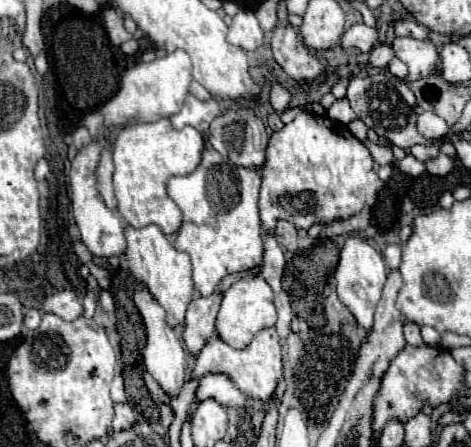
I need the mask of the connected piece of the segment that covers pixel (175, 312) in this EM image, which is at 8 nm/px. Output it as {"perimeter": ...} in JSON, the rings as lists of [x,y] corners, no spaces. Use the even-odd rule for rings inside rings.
{"perimeter":[[[148,224],[144,228],[126,226],[124,236],[126,236],[126,252],[120,256],[120,266],[130,270],[136,282],[148,288],[154,300],[162,304],[162,308],[166,310],[166,322],[170,326],[184,324],[186,308],[194,298],[190,256],[186,256],[184,252],[178,252],[156,224]]]}

